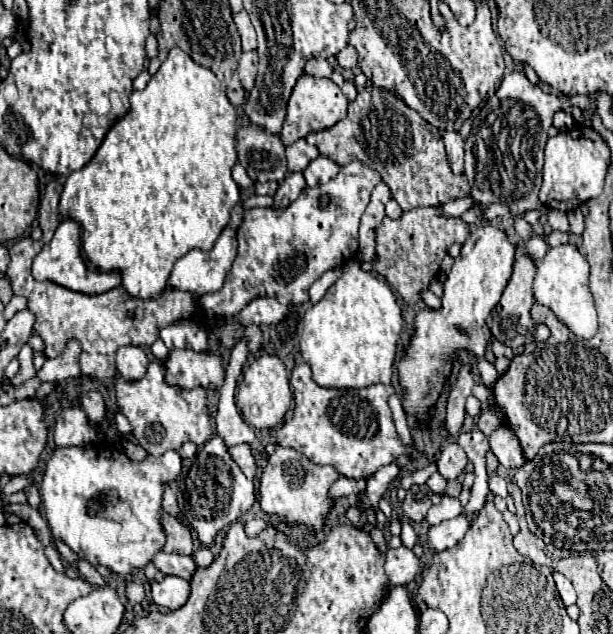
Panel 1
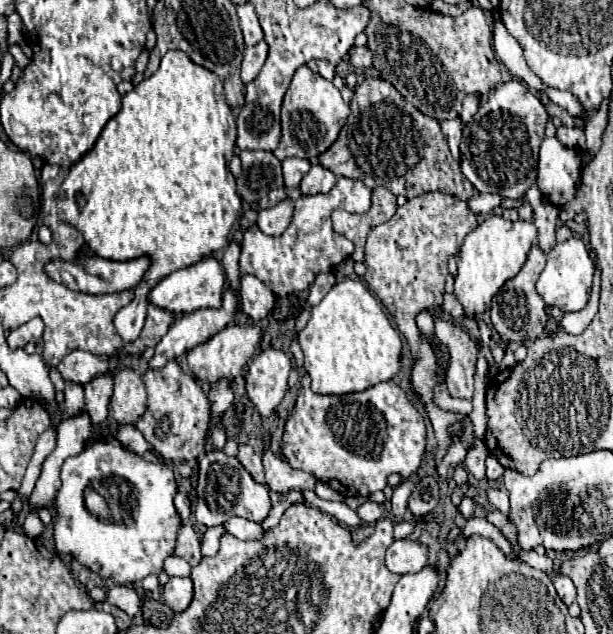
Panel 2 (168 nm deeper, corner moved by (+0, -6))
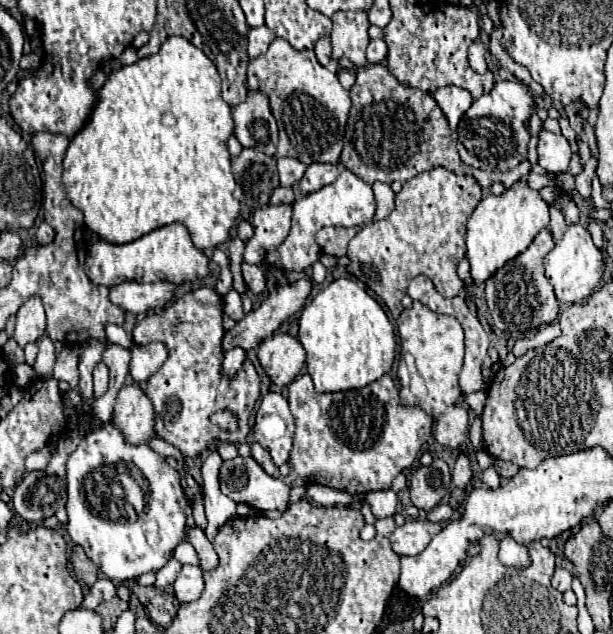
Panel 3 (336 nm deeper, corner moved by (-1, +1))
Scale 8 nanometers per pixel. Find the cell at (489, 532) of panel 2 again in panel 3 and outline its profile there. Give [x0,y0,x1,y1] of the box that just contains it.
[500,535,528,567]

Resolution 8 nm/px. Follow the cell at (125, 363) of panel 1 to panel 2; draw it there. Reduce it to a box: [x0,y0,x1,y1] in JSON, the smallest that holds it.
[111,368,147,426]

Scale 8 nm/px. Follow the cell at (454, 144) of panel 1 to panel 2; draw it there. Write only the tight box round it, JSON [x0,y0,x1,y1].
[441,118,463,160]

